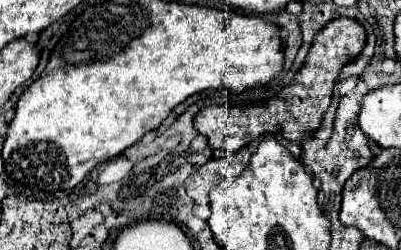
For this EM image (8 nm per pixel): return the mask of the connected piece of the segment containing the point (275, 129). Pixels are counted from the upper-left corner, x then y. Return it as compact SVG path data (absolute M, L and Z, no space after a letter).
M335 18L319 34L307 54L303 68L295 74L293 82L284 87L274 97L260 103L247 106L229 106L227 104L203 108L195 118L195 128L199 134L207 136L207 142L213 150L237 152L249 142L261 138L263 134L283 136L291 142L299 142L305 134L319 130L321 120L331 104L331 94L335 80L345 64L355 60L367 42L365 28L353 18Z

